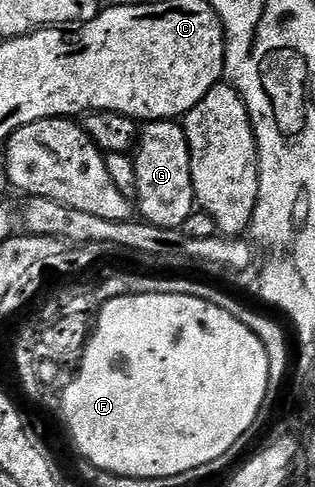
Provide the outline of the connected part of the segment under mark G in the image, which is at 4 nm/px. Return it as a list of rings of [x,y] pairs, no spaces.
[[[179,120],[149,121],[139,130],[134,150],[136,195],[140,213],[147,224],[163,229],[179,229],[197,208],[194,179],[190,167],[190,147]]]

